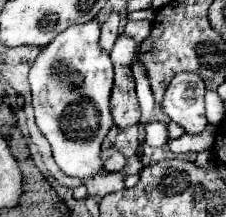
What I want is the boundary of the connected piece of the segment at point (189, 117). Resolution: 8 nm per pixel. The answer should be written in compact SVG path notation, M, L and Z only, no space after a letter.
M194 73L176 75L166 89L162 111L182 125L186 133L198 135L208 127L208 119L204 115L204 83Z

